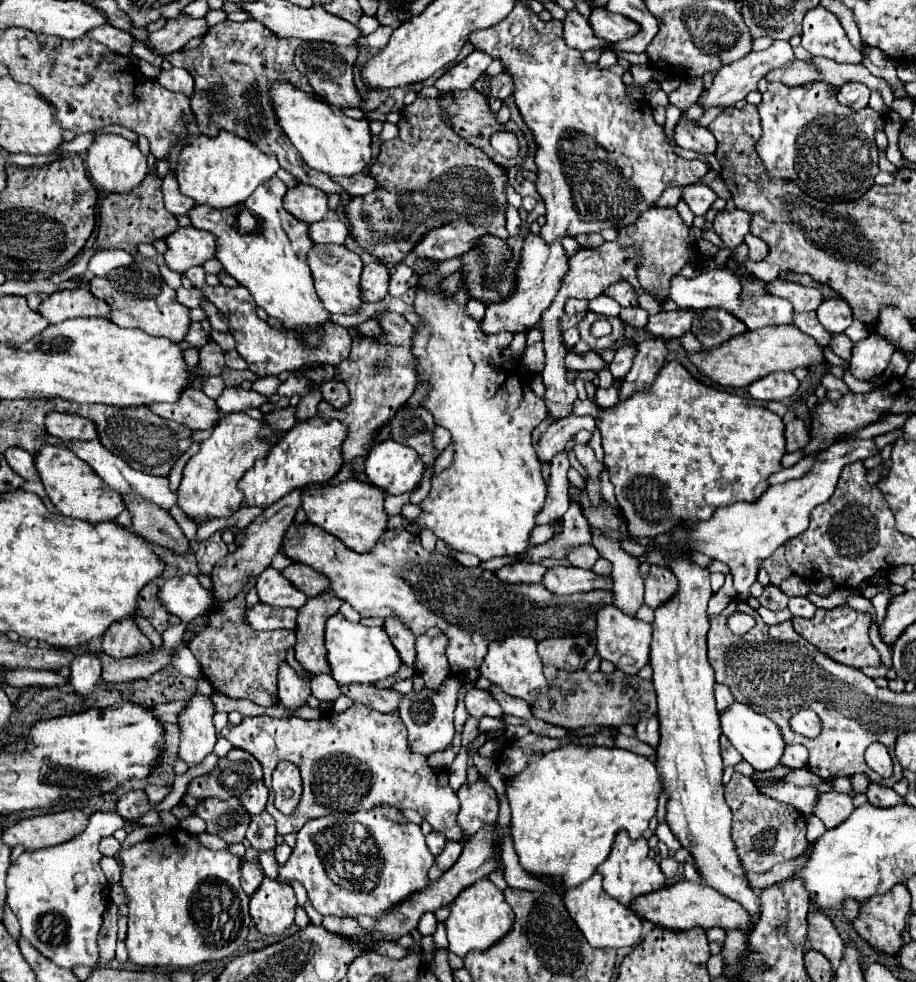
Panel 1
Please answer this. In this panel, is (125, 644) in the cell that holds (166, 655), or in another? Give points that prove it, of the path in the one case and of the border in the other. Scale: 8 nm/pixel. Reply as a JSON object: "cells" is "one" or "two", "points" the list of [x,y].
{"cells":"two","points":[[103,652],[119,659],[136,656],[137,654],[145,654],[145,652],[152,650],[152,647]]}

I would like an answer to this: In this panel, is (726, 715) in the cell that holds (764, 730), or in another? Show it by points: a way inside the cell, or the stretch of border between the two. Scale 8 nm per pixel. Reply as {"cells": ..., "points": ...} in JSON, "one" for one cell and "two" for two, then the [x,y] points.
{"cells":"one","points":[[756,735]]}

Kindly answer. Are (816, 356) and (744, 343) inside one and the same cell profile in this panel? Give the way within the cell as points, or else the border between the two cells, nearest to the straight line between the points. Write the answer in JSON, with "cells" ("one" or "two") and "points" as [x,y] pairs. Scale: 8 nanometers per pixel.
{"cells":"one","points":[[780,350]]}

